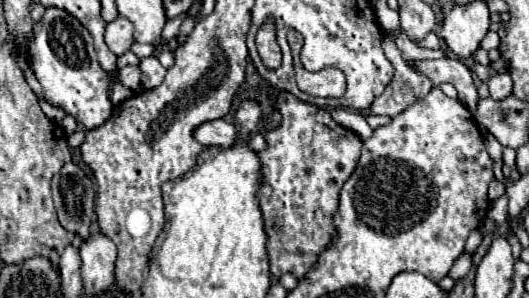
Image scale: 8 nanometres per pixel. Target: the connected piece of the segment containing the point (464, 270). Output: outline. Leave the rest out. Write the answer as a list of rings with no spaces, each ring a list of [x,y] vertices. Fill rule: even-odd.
[[[462,254],[462,256],[454,262],[454,266],[452,266],[452,270],[448,272],[448,276],[450,276],[452,280],[462,280],[462,278],[468,274],[470,266],[472,266],[472,258],[466,256],[466,254]]]

